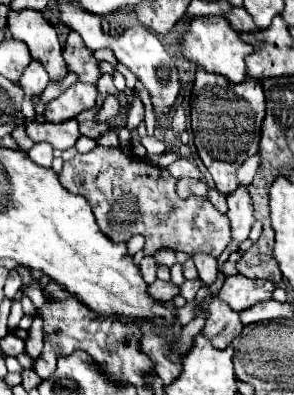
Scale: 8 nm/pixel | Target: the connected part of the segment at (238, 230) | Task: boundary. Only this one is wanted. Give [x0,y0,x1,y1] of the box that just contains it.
[218,185,254,263]

